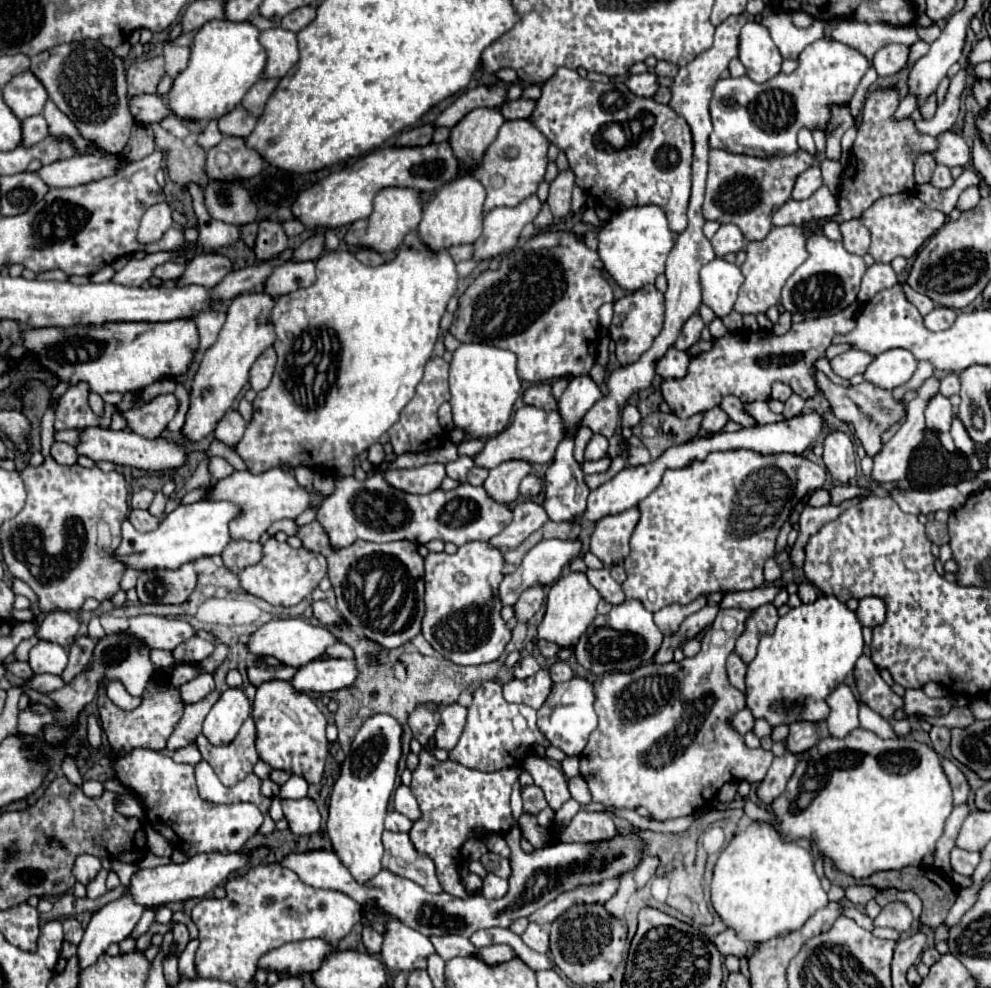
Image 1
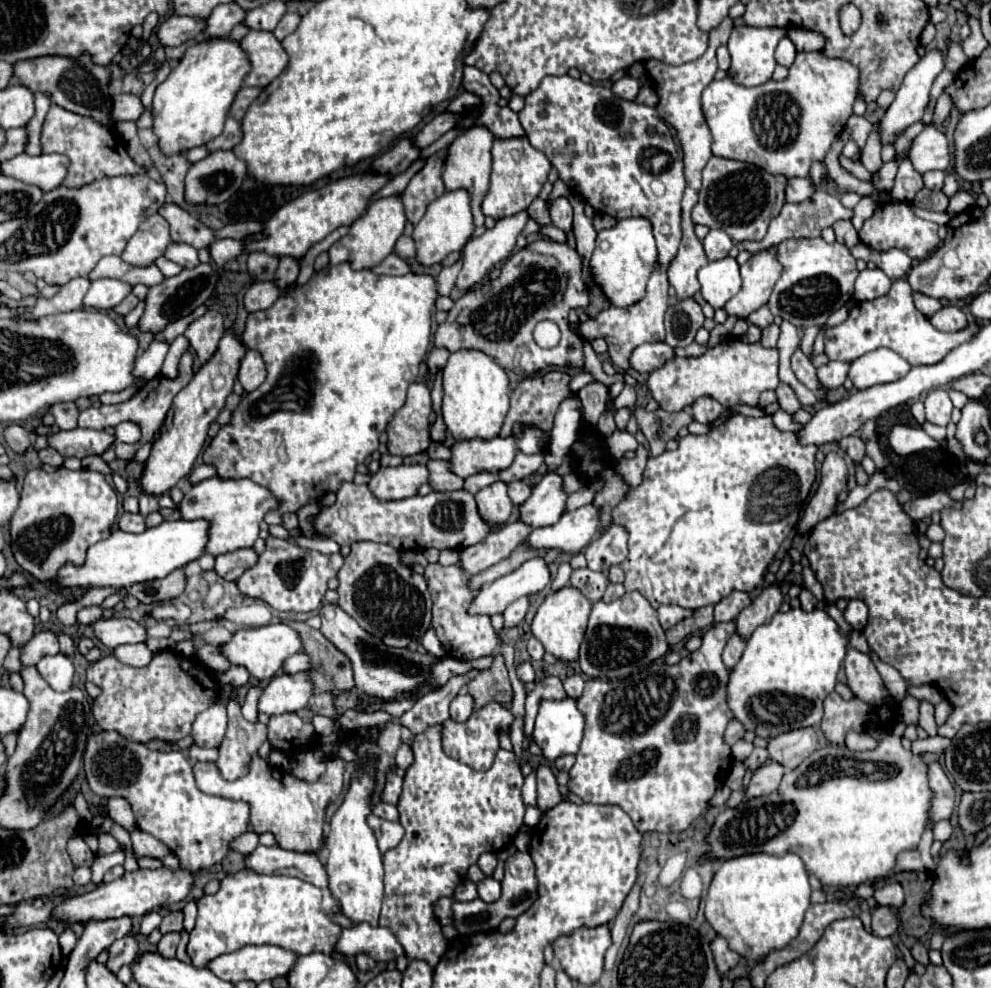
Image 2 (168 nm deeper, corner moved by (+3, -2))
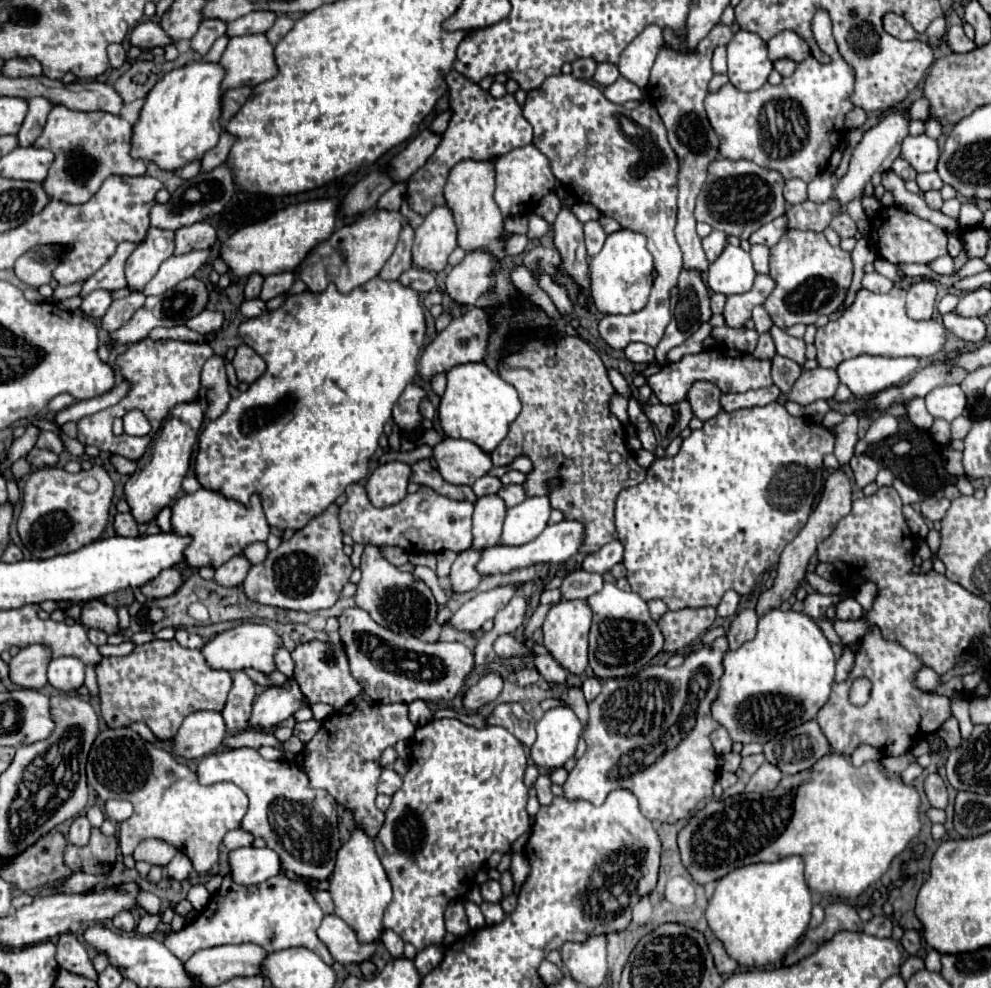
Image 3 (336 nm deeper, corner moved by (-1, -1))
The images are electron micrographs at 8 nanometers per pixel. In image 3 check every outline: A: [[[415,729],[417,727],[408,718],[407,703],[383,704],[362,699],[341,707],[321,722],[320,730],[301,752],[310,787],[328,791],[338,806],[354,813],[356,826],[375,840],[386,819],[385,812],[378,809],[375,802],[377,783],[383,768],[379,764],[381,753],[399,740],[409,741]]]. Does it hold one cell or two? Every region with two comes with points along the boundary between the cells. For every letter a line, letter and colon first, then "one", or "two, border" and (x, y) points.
A: one

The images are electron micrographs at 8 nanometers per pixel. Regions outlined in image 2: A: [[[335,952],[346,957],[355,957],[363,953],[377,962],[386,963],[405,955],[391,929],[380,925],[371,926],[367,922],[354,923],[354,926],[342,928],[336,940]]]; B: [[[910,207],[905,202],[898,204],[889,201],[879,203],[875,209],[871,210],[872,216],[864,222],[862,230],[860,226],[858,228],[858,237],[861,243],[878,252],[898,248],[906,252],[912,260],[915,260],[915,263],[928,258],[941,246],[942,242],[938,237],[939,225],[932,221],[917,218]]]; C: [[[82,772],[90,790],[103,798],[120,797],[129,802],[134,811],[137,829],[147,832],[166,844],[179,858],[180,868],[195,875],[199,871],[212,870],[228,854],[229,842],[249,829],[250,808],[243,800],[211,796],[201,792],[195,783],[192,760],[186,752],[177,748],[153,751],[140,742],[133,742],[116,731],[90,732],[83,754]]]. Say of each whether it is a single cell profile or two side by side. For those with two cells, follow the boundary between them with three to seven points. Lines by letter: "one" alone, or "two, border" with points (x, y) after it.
A: one
B: one
C: one

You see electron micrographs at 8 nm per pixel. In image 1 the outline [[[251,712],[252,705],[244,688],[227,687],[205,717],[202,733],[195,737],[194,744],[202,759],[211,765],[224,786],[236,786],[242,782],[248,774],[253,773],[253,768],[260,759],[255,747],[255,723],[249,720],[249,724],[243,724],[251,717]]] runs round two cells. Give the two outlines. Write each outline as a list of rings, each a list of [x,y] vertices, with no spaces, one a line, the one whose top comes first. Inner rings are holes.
[[[227,687],[205,717],[201,734],[212,746],[229,744],[251,712],[252,705],[244,688]]]
[[[253,720],[243,724],[236,738],[224,746],[212,746],[204,735],[195,737],[194,744],[202,759],[211,765],[219,781],[227,787],[236,786],[248,774],[260,759],[255,747],[256,729]]]

